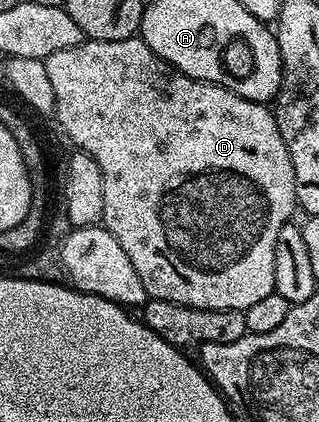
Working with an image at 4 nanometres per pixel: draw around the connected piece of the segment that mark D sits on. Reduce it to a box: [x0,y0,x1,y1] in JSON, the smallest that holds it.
[44,35,298,311]

